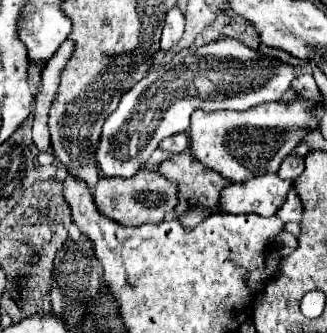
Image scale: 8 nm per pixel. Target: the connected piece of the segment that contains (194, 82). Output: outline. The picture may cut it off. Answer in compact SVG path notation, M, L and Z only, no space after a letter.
M219 38L211 44L205 44L197 50L181 50L169 64L161 66L155 72L149 72L139 84L135 84L119 102L117 110L105 120L101 142L97 148L97 164L101 174L105 176L121 176L131 178L137 174L137 170L147 162L147 158L153 154L157 144L173 134L185 132L189 128L189 116L191 110L203 108L203 110L247 110L257 104L265 102L277 102L281 100L283 92L291 86L291 80L297 76L297 70L289 64L283 64L279 60L273 60L269 56L263 56L255 50L249 50L241 42L233 38Z

